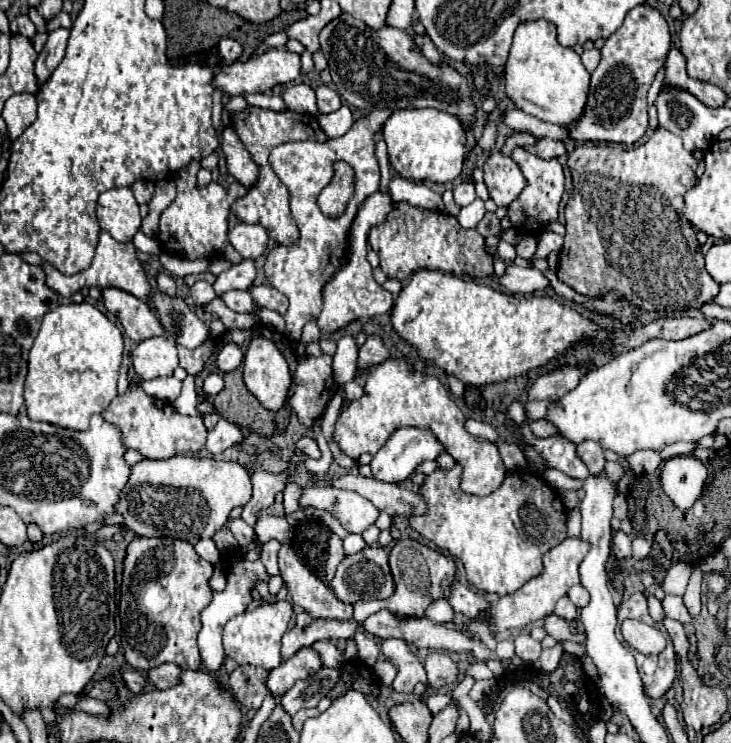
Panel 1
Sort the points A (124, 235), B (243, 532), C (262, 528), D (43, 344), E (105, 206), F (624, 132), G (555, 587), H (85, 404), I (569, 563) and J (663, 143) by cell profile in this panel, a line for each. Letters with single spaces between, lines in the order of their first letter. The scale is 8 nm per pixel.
A E
B
C
D H
F
G I
J

